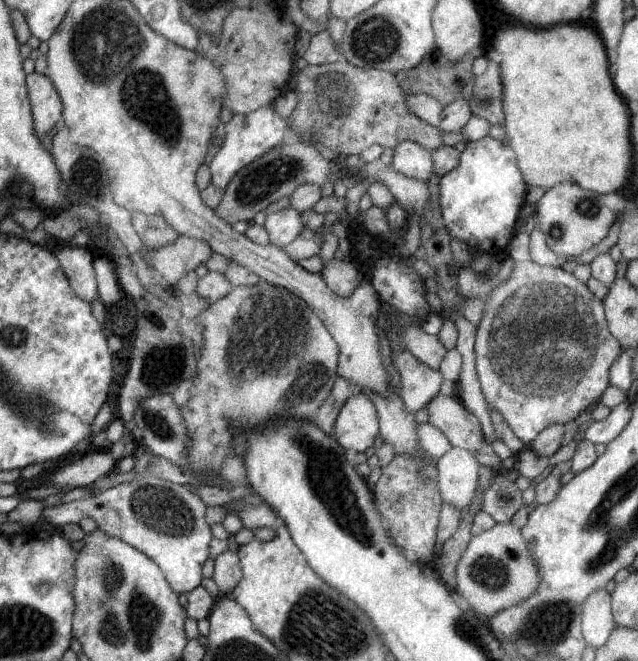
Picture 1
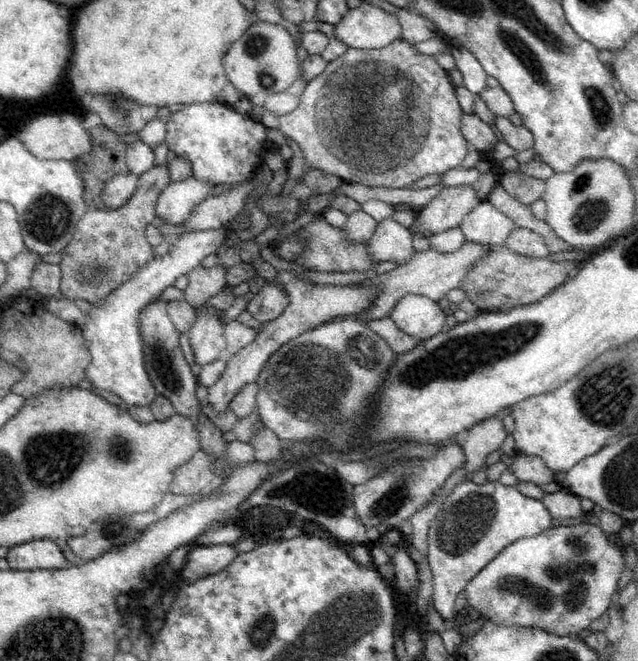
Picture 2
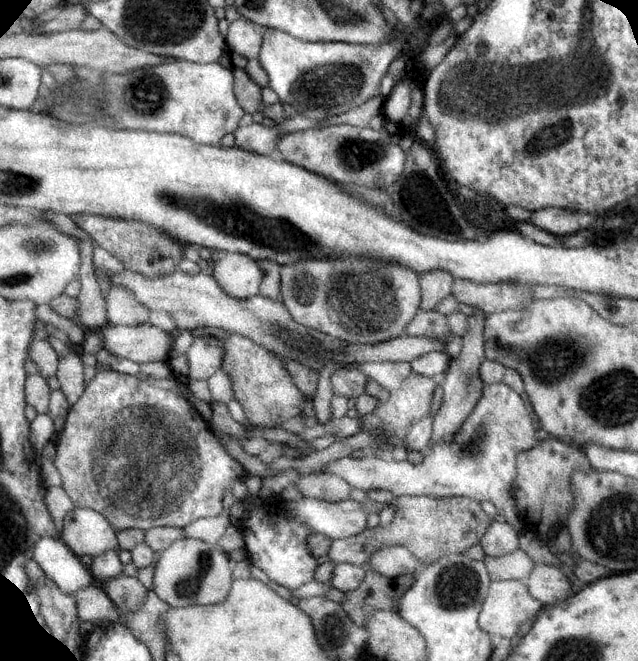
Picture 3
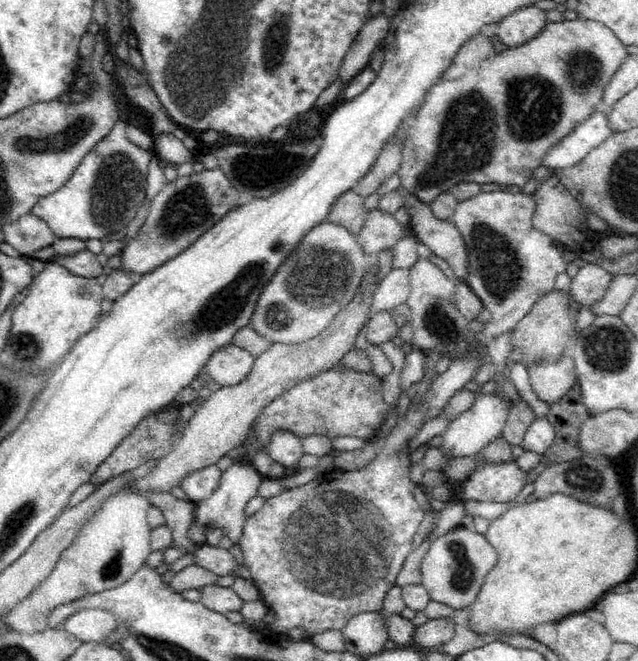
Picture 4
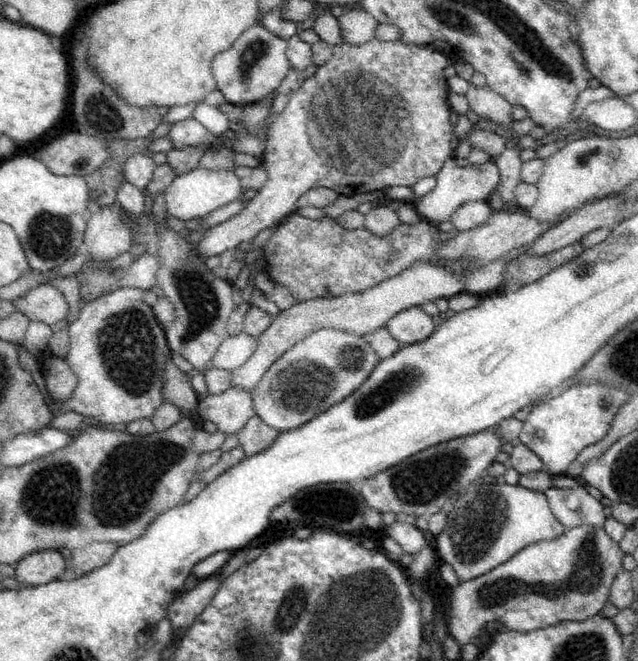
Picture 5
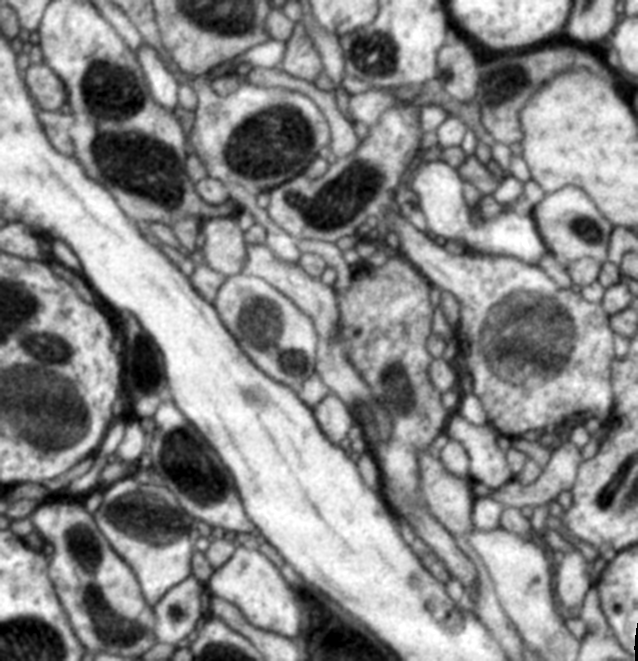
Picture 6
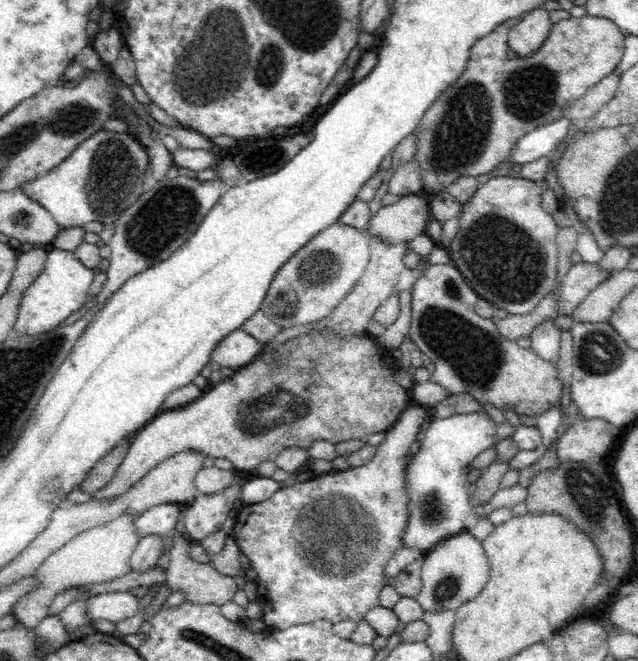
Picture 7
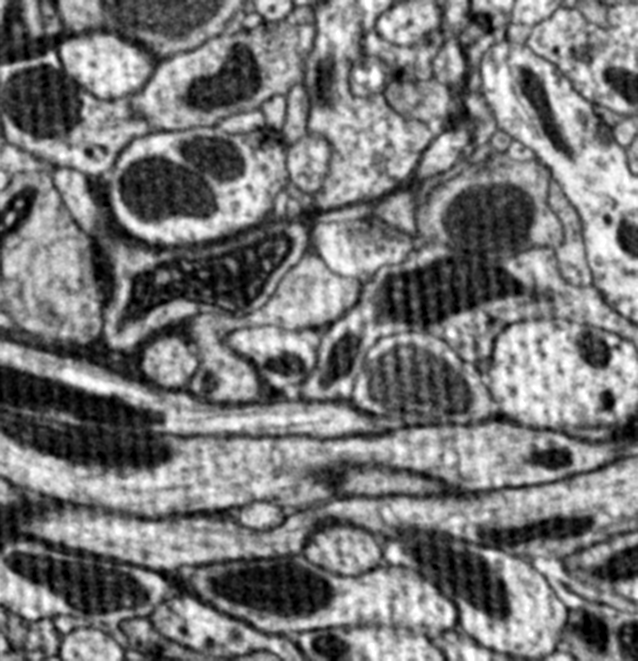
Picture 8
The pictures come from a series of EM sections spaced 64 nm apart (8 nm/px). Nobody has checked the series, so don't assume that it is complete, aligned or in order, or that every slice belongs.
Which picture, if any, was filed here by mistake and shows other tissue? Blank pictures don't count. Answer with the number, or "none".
8

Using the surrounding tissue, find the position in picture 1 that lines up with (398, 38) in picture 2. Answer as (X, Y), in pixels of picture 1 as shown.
(621, 349)

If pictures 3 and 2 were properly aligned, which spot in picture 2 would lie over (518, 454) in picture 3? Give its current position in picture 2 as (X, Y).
(87, 360)

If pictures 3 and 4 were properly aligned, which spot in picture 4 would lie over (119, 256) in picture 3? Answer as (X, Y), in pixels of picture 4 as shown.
(149, 461)

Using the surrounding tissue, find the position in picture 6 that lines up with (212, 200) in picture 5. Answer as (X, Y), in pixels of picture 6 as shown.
(432, 205)

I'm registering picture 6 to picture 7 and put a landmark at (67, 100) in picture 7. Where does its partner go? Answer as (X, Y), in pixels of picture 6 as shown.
(61, 554)

